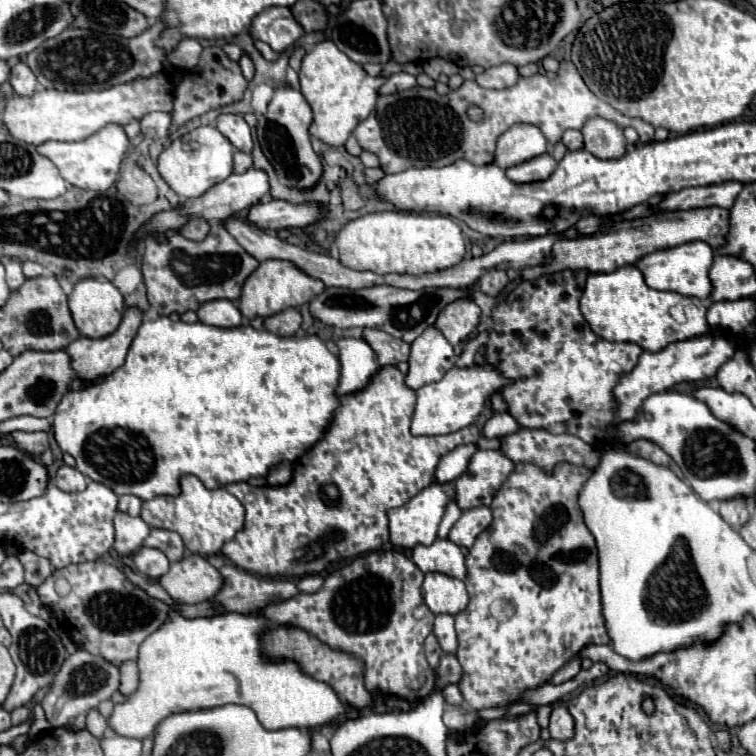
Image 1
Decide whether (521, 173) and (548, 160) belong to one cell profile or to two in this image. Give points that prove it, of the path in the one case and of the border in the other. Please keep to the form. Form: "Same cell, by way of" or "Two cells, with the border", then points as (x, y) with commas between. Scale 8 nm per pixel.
Same cell, by way of (534, 165)

